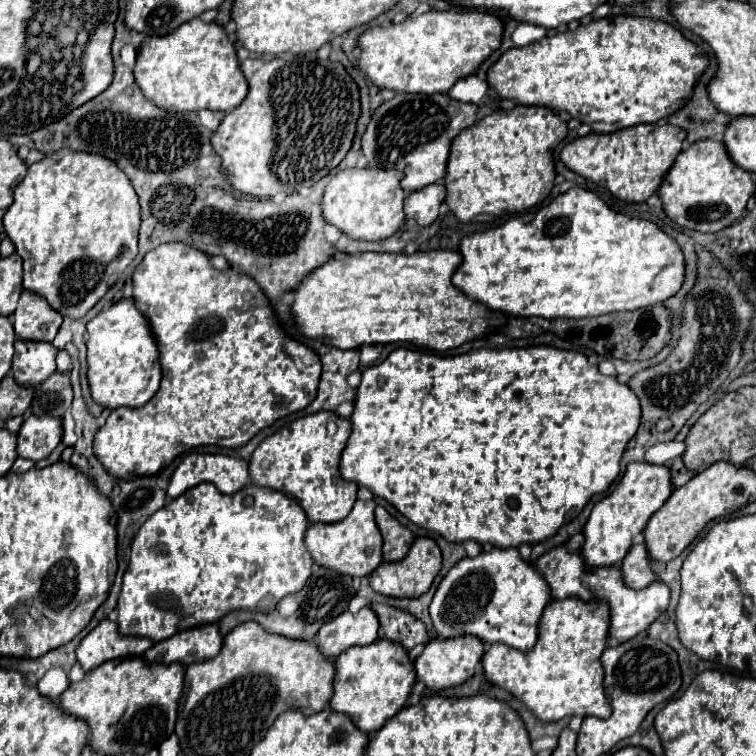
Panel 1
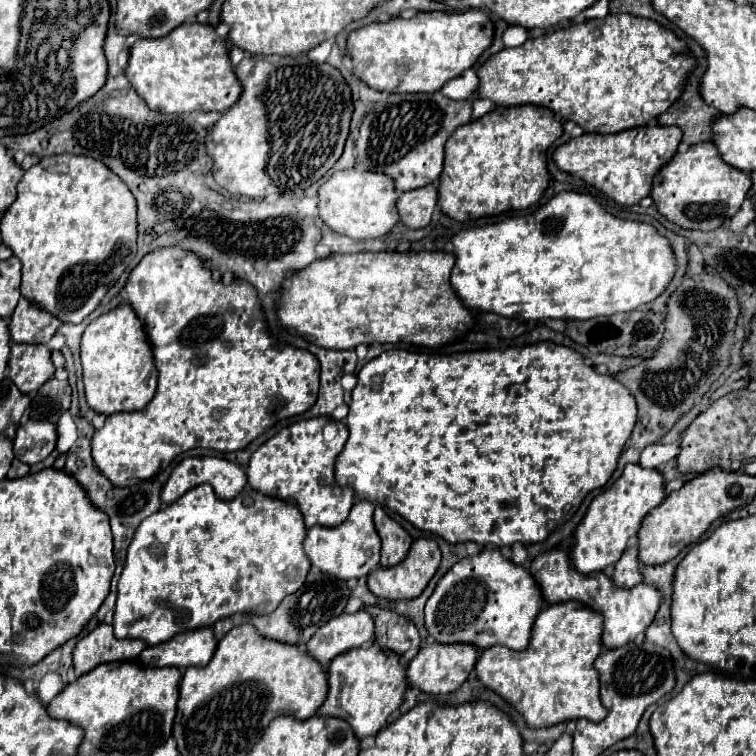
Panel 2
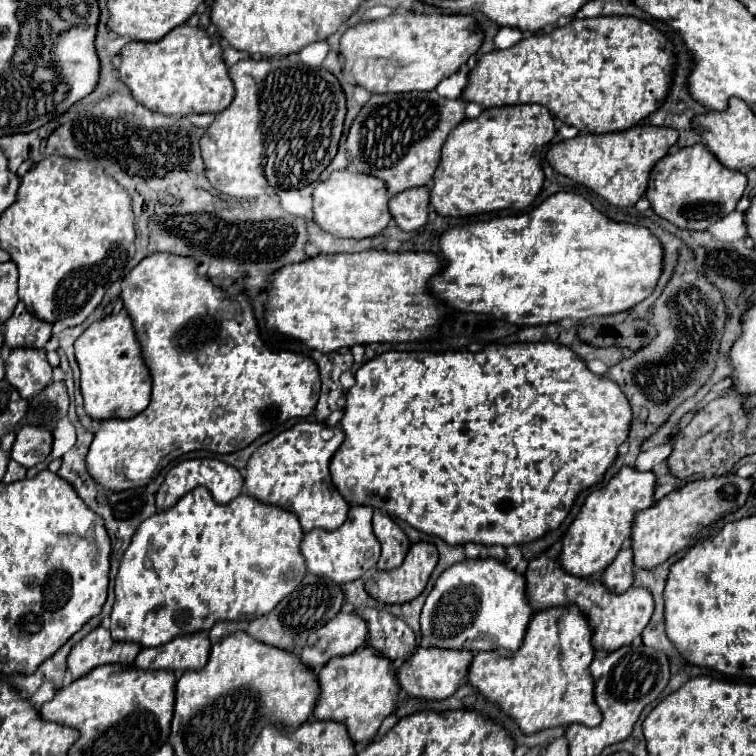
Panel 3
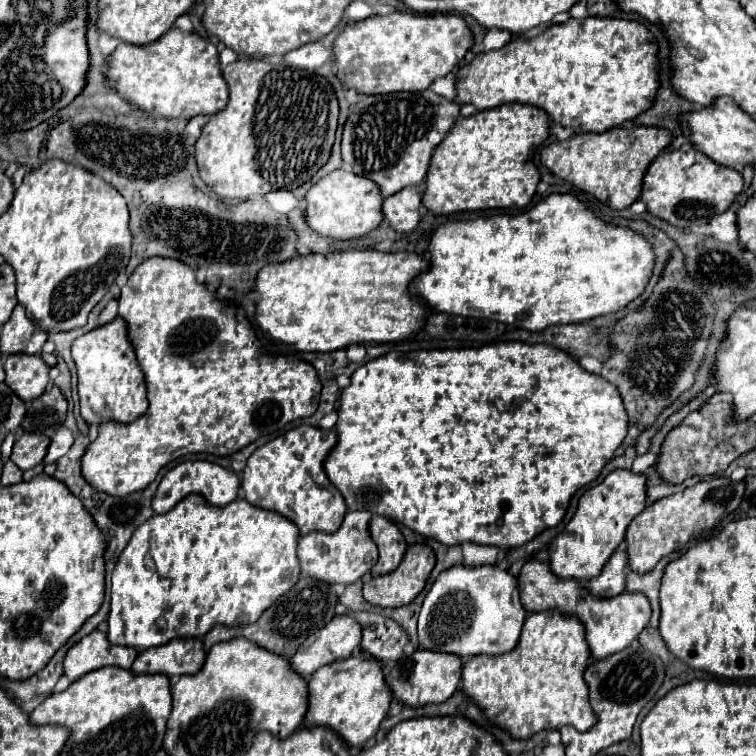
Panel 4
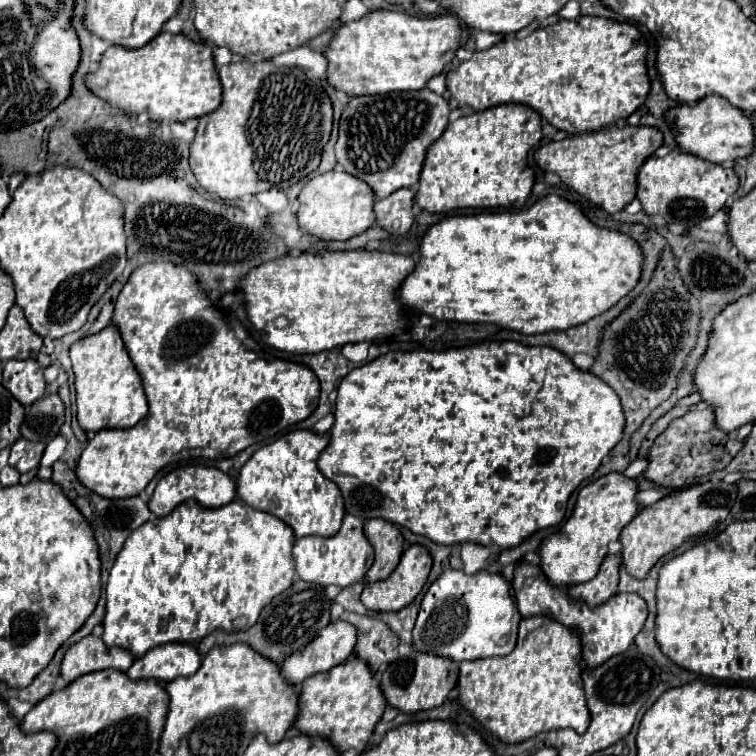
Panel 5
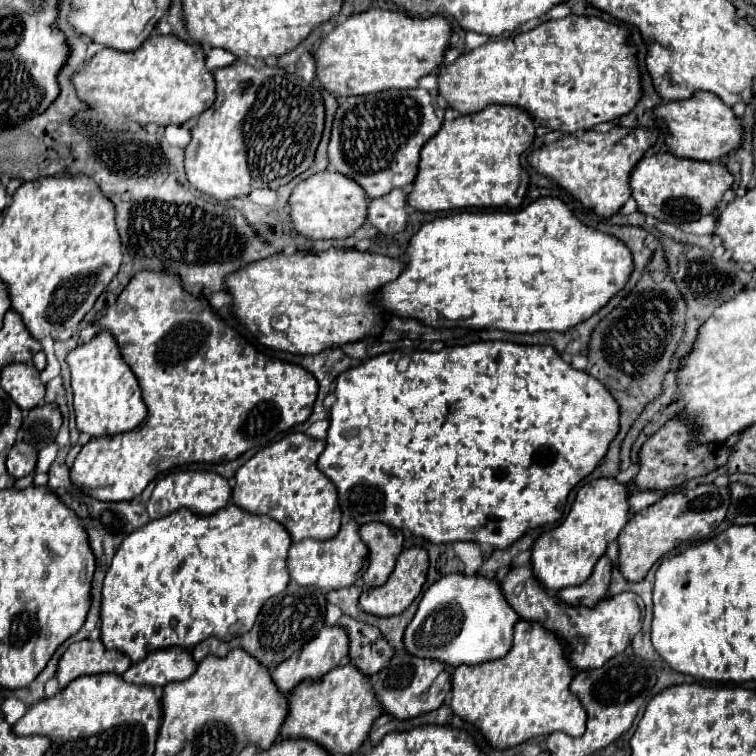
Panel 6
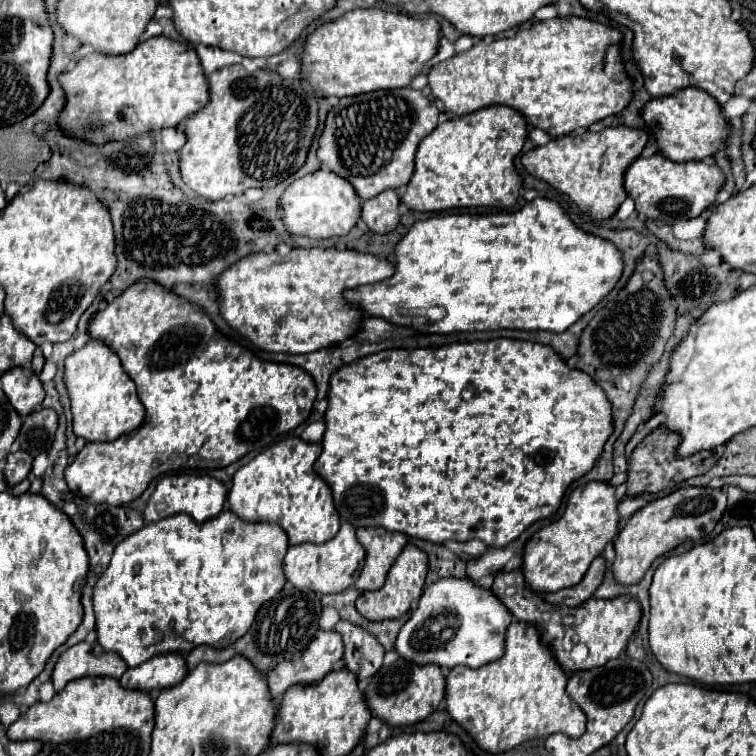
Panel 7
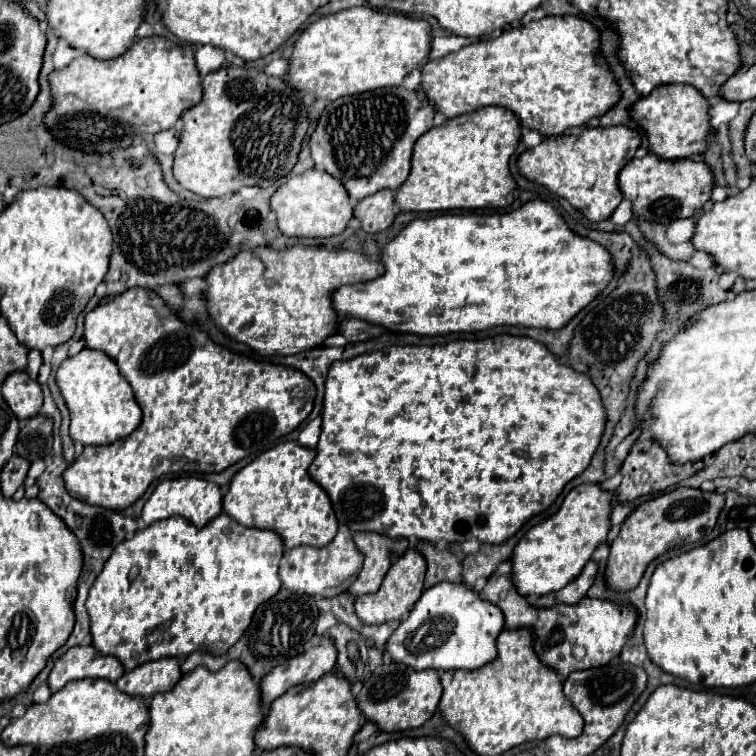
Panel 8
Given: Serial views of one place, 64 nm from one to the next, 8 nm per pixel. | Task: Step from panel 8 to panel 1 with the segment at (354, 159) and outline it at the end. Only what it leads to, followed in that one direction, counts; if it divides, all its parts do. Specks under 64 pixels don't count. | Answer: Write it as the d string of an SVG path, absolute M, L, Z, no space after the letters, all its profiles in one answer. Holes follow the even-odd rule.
M398 92L394 98L386 100L370 118L366 124L364 136L362 136L362 154L368 160L368 168L390 168L400 170L404 174L400 186L404 192L422 190L424 186L442 180L446 174L446 160L452 138L462 130L476 122L476 104L466 104L452 100L448 94L408 94Z

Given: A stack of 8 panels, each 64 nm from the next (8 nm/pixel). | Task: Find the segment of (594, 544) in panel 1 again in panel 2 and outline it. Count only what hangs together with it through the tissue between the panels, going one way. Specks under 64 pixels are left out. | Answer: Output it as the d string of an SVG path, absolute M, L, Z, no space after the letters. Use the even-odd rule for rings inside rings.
M626 464L622 476L604 492L594 496L584 518L576 526L570 546L570 562L576 572L602 572L618 562L630 536L638 532L642 518L664 500L664 480L658 470L646 470L638 464Z

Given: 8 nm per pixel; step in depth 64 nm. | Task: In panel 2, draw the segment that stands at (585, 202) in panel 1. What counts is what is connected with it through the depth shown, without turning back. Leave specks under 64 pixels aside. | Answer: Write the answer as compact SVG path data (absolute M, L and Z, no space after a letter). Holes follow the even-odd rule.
M560 192L554 198L550 198L544 206L534 210L532 214L520 214L520 216L508 216L500 222L486 224L486 226L476 226L476 228L466 228L456 232L450 242L454 244L452 254L456 258L456 264L450 274L450 286L456 292L456 296L462 300L468 310L480 310L480 312L494 312L504 318L520 320L520 322L544 322L548 318L562 318L562 320L590 320L596 316L612 316L616 312L630 312L636 310L638 306L644 306L652 302L670 282L674 274L674 254L664 236L656 232L654 226L644 224L644 222L634 222L634 220L622 220L612 214L608 214L598 202L594 202L592 196L588 194L578 194L578 192Z

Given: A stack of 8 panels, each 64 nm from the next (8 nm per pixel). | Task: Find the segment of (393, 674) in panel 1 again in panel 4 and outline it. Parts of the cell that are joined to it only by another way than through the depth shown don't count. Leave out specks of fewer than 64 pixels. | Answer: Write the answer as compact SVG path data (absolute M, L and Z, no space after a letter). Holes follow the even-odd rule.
M356 654L312 674L308 682L308 710L302 726L326 726L334 730L346 746L364 748L364 742L376 734L380 722L386 718L390 702L392 696L384 684L380 662L366 654Z

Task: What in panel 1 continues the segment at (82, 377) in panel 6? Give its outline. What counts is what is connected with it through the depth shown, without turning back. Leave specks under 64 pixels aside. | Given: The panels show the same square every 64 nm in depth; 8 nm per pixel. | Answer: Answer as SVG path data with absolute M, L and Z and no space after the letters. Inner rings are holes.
M132 298L112 304L88 322L88 386L92 400L104 408L120 406L140 408L156 392L162 378L158 362L158 346L146 318L136 310Z

